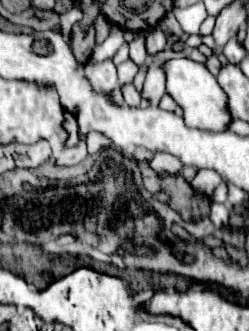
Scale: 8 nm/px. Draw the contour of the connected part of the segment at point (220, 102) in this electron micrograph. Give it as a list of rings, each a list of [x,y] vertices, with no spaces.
[[[172,57],[162,65],[162,69],[166,73],[166,93],[182,107],[184,123],[188,127],[202,129],[202,131],[224,131],[224,129],[228,129],[228,123],[230,123],[232,117],[224,115],[224,91],[220,91],[216,77],[206,69],[204,63],[196,63],[196,61],[186,59],[186,57]]]

